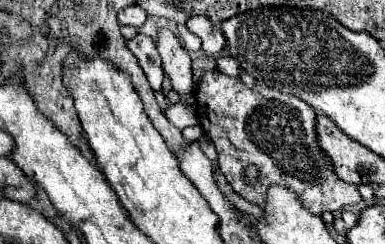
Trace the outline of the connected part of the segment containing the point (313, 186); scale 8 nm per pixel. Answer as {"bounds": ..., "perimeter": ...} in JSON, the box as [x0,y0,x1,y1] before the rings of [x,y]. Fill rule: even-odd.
{"bounds":[196,71,362,215],"perimeter":[[[220,71],[204,73],[196,89],[196,99],[198,109],[202,109],[200,121],[204,123],[204,131],[220,155],[220,171],[244,199],[262,207],[266,189],[272,183],[294,189],[302,201],[306,201],[306,207],[318,215],[324,211],[342,211],[344,207],[356,205],[362,199],[358,185],[342,181],[334,173],[330,159],[320,149],[316,137],[316,111],[308,103],[274,87],[246,87],[240,79],[232,79]],[[248,165],[258,169],[256,187],[262,189],[260,193],[254,193],[244,175]]]}

